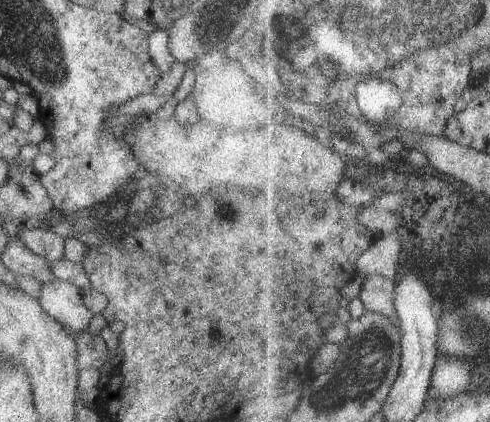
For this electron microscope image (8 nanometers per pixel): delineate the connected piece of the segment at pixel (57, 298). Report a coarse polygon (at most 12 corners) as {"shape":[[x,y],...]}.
{"shape":[[55,278],[40,285],[37,303],[76,333],[94,316],[78,288]]}

